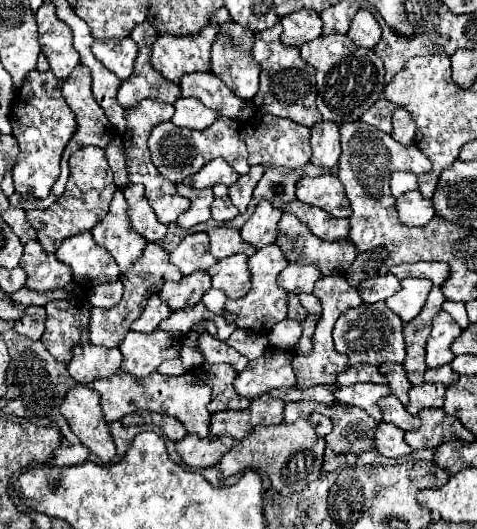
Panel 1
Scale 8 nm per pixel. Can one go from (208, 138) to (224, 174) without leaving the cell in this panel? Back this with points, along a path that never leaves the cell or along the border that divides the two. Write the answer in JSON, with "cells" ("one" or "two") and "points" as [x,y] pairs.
{"cells":"two","points":[[183,182],[191,175],[198,173],[209,161],[216,158],[225,159],[240,176]]}

